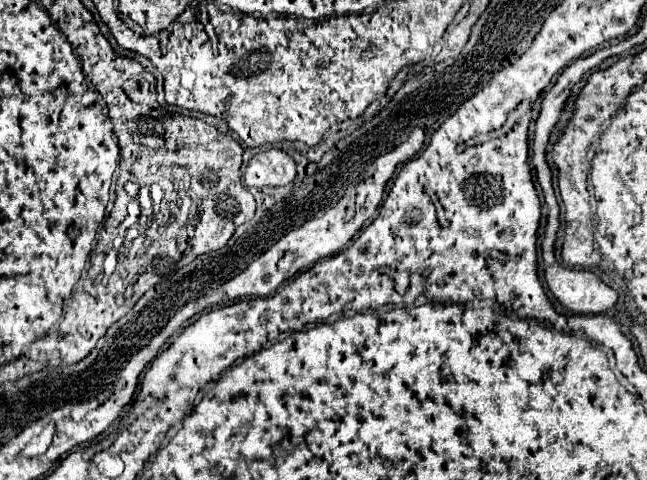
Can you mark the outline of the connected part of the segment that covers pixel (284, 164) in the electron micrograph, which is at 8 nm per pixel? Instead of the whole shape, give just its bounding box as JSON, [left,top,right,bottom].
[244,148,296,188]

